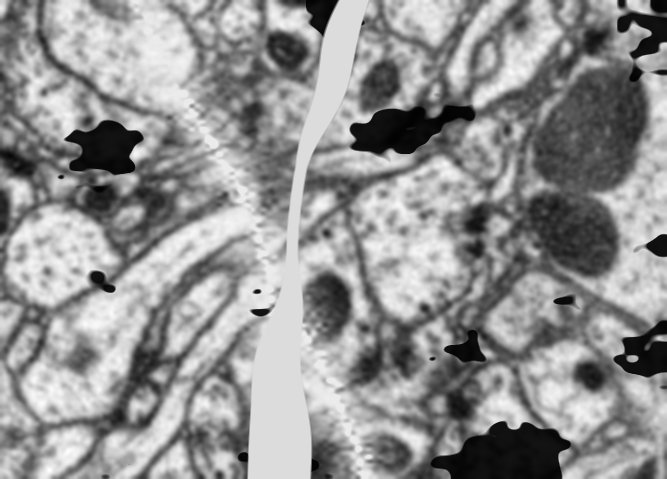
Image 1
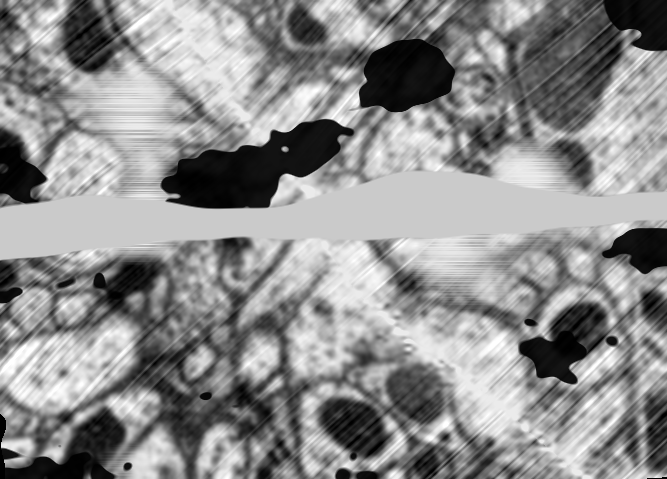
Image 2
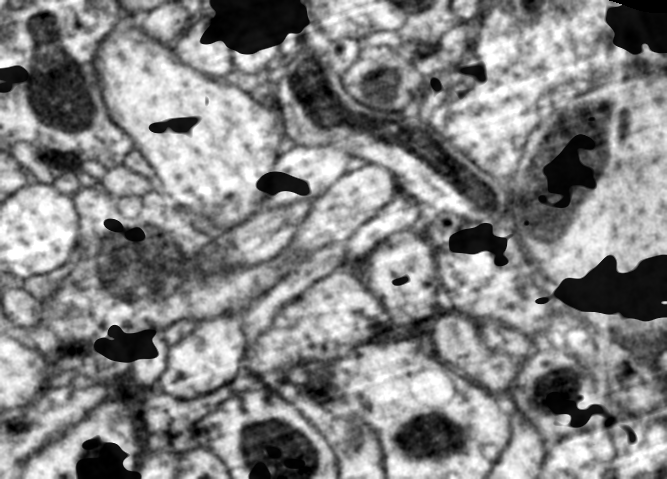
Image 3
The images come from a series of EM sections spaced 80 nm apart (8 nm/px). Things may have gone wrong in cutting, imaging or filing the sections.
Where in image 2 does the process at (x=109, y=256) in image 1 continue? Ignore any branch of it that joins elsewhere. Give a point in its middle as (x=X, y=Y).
(x=86, y=176)

